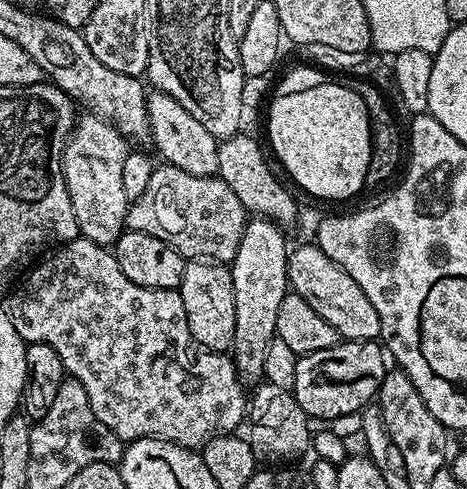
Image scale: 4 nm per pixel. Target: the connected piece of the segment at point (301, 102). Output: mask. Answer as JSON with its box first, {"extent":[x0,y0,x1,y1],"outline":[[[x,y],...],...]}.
{"extent":[266,67,371,199],"outline":[[[295,67],[292,69],[291,72],[288,73],[287,76],[284,77],[283,80],[280,81],[279,88],[276,89],[275,96],[273,96],[271,99],[271,108],[269,108],[267,111],[267,139],[266,142],[269,144],[269,147],[269,142],[271,142],[272,148],[270,147],[270,150],[273,152],[273,155],[273,150],[275,150],[275,155],[277,158],[279,158],[280,165],[283,166],[289,174],[291,174],[292,180],[290,179],[290,182],[294,184],[296,188],[298,188],[297,186],[299,186],[301,190],[308,191],[308,193],[311,194],[312,197],[315,199],[351,199],[354,197],[355,194],[358,193],[359,190],[362,189],[362,187],[365,187],[365,184],[367,183],[367,170],[369,169],[369,161],[371,160],[371,122],[369,121],[369,117],[367,116],[367,110],[365,109],[365,101],[361,101],[361,97],[359,96],[359,94],[356,93],[354,86],[347,84],[346,87],[345,84],[338,83],[337,80],[330,79],[330,77],[327,75],[322,75],[322,73],[319,72],[318,69],[315,67]]]}

